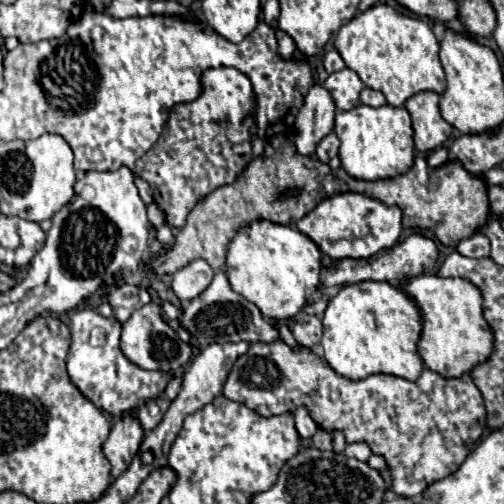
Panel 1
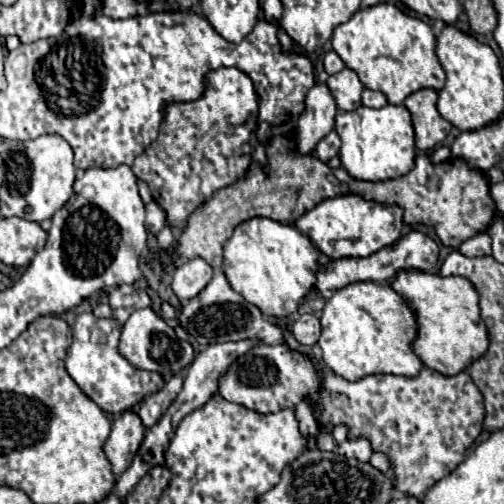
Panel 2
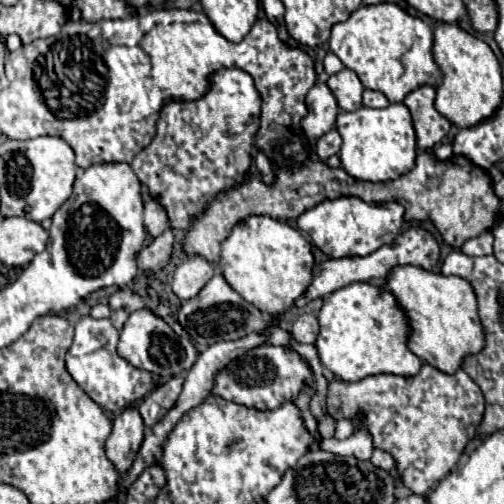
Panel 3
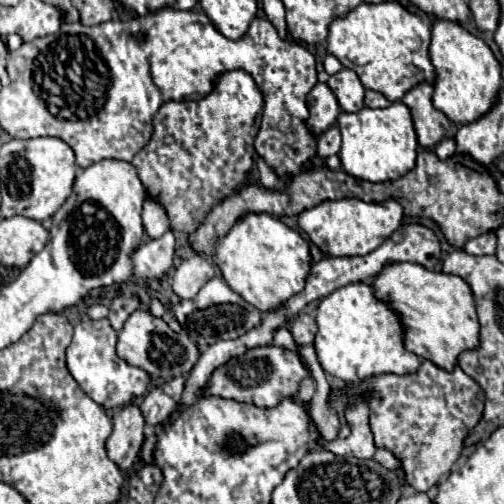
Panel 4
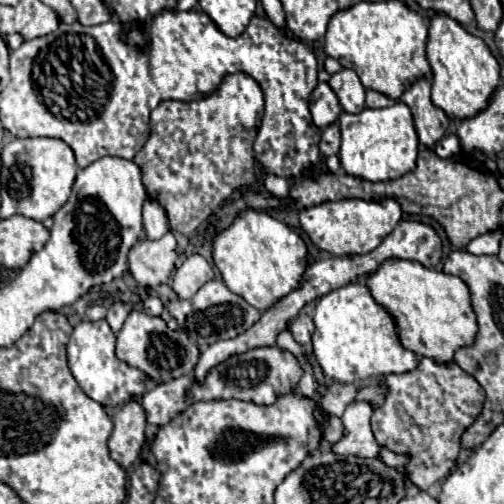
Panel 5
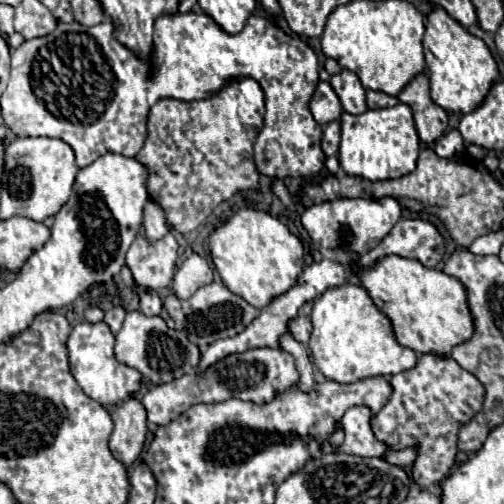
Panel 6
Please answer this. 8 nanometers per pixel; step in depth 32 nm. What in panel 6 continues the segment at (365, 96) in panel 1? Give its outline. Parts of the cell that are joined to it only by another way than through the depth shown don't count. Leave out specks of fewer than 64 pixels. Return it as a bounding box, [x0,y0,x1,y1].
[366,90,398,108]

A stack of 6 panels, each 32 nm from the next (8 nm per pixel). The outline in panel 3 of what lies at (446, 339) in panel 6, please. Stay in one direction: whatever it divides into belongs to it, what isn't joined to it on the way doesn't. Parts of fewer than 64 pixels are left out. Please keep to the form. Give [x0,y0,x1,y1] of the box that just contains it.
[384,266,484,374]

